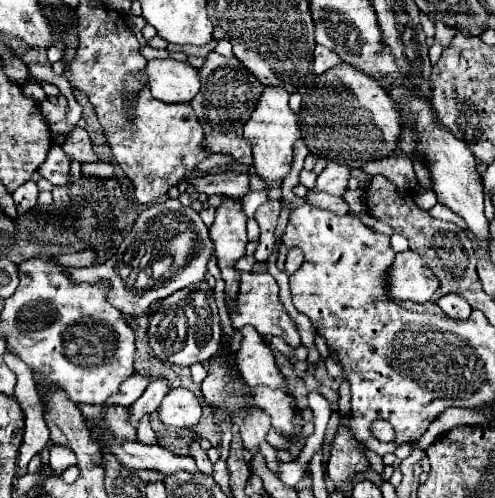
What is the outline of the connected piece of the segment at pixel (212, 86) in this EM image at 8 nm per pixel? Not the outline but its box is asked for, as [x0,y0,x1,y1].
[191,51,265,165]

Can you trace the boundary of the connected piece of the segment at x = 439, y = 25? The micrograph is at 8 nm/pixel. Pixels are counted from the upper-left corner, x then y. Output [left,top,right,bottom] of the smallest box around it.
[435,21,453,49]

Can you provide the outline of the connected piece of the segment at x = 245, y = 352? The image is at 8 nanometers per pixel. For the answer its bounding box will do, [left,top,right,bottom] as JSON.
[235,327,287,389]

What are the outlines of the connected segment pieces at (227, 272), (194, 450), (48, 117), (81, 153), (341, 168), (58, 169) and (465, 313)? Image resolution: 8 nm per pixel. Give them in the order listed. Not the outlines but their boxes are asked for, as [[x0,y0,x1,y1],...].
[[209,199,249,307],[189,439,213,475],[41,97,67,125],[61,125,97,163],[315,161,351,197],[39,145,69,185],[437,295,471,319]]

